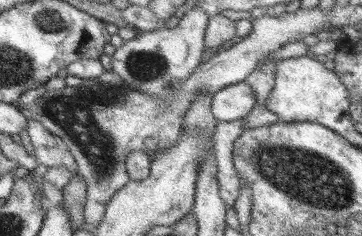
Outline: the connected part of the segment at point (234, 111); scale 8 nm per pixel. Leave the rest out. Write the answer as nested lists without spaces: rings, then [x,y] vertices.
[[[245,82],[218,90],[211,101],[211,112],[217,122],[232,122],[245,119],[257,104],[255,93]]]

